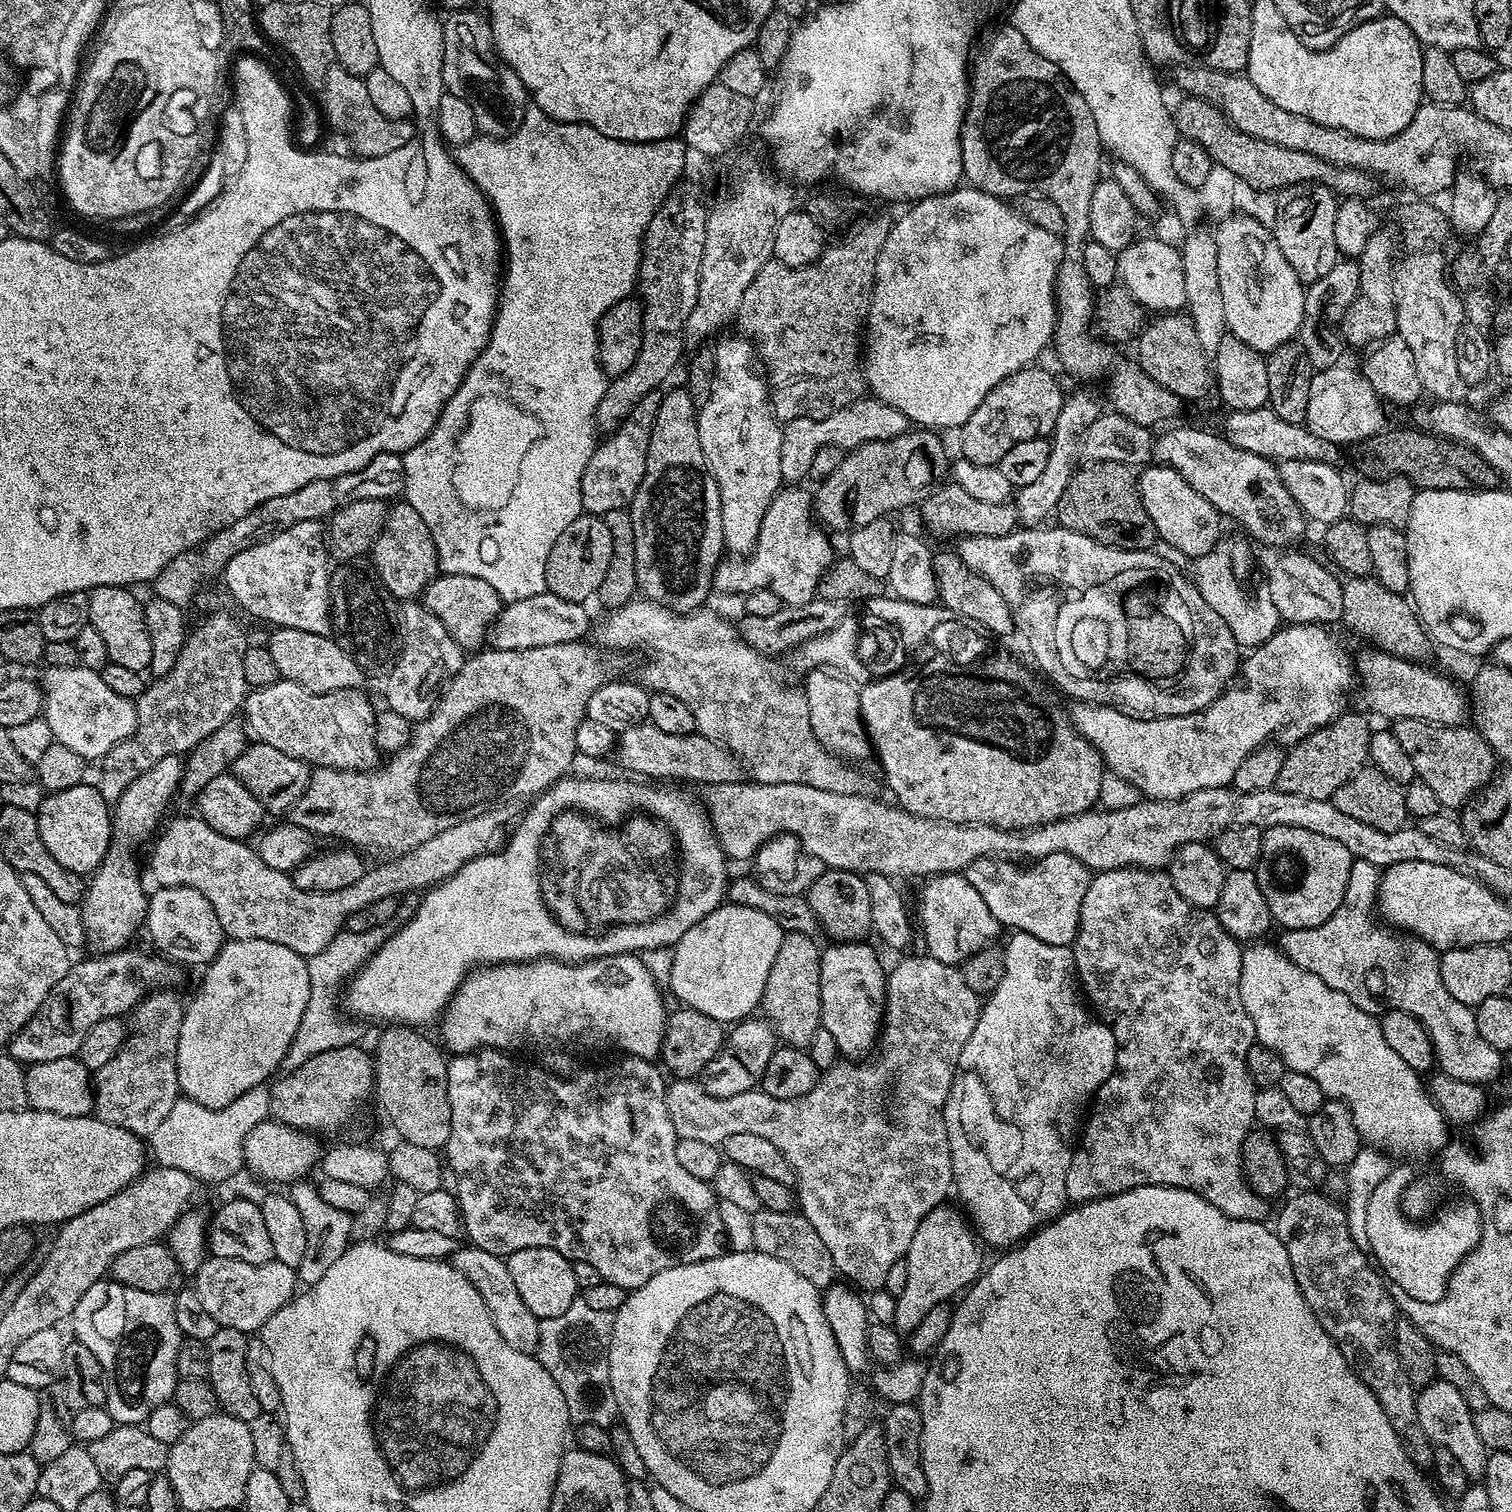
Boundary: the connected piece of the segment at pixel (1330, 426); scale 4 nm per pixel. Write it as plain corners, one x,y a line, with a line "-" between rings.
1341,362
1332,367
1317,369
1313,373
1309,389
1309,403
1306,405
1305,425
1309,431
1334,446
1352,443
1356,446
1373,436
1381,435
1387,429
1386,414
1382,407
1384,406
1380,397
1370,382
1367,382
1364,374
1359,369
1354,370

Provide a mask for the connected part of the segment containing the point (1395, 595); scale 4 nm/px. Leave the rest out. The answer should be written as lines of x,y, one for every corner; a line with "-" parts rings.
1371,574
1354,576
1343,581
1342,624
1350,631
1365,636
1372,643
1369,645
1375,646
1379,651
1389,652
1391,656
1403,660
1423,661
1423,656
1428,652
1428,644
1430,645
1430,637
1424,631
1415,607
1401,593
1382,586
1382,582
1378,582

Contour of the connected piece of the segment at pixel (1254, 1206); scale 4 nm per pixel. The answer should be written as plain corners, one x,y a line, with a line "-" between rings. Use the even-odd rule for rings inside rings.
1115,868
1112,871
1095,873
1088,884
1086,895
1079,910
1079,928
1072,943
1077,979
1081,989
1093,1008
1095,1015
1104,1021
1114,1034
1116,1043
1116,1071
1112,1073
1094,1097
1096,1105
1092,1108
1092,1117
1088,1125
1083,1125
1082,1135
1075,1145
1070,1158
1070,1170
1066,1170
1066,1194
1073,1205
1085,1204
1103,1196
1122,1194
1131,1188
1157,1184
1171,1188
1185,1188
1210,1202
1210,1206
1218,1206
1222,1214
1239,1220
1267,1221
1269,1201
1259,1196
1244,1178
1242,1166
1242,1142
1253,1127
1254,1098
1258,1091
1248,1073
1246,1058
1250,1046
1257,1043
1254,1022
1241,998
1241,954
1243,947
1218,922
1211,909
1194,907
1186,902
1174,890
1173,882
1165,871
1145,868

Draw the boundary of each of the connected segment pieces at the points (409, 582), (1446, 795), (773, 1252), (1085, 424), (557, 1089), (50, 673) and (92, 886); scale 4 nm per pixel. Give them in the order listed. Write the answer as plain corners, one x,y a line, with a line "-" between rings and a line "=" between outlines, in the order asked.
406,502
396,503
389,507
386,522
372,543
370,568
380,587
393,601
412,602
423,594
428,583
437,576
440,563
430,530
426,530
426,522
422,522
418,510
=
1406,718
1395,721
1394,733
1402,750
1410,754
1416,779
1426,782
1426,786
1434,790
1434,798
1438,798
1440,805
1448,810
1456,810
1467,804
1489,783
1493,775
1492,767
1497,767
1498,764
1496,757
1492,755
1492,747
1472,726
1431,724
1425,720
=
761,1207
759,1212
752,1213
752,1225
754,1226
754,1249
762,1254
770,1254
770,1258
778,1258
802,1274
806,1282
814,1287
825,1290
834,1283
838,1273
834,1266
834,1258
830,1258
830,1250
826,1250
822,1238
818,1238
818,1230
810,1226
810,1222
799,1211
779,1213
=
1080,386
1077,392
1069,391
1064,397
1064,405
1058,414
1058,422
1054,426
1050,437
1050,462
1042,469
1042,475
1030,482
1030,486
1022,486
1015,493
1014,503
1018,509
1018,520
1024,526
1040,526
1044,520
1056,511
1058,498
1066,491
1066,486
1074,474
1080,455
1080,437
1086,434
1086,430
1102,415
1100,400
1088,389
1088,386
=
480,1048
477,1052
462,1052
453,1055
448,1060
448,1097
450,1098
450,1138
446,1149
447,1167
452,1168
454,1174
458,1178
458,1188
455,1194
456,1202
460,1205
460,1219
462,1221
462,1232
468,1235
472,1242
472,1248
481,1248
495,1256
506,1258
510,1254
514,1254
518,1250
530,1250
531,1248
549,1248
550,1250
558,1250
558,1254
562,1254
568,1260
577,1260
578,1262
590,1262
590,1266
594,1266
594,1270
598,1270
601,1281
609,1284
617,1284
625,1290
633,1288
641,1288
647,1280
654,1274
658,1274
667,1268
673,1268
679,1264
693,1264
694,1262
702,1262
709,1260
715,1256
721,1255
725,1251
726,1241
724,1239
724,1227
720,1221
720,1209
715,1192
712,1185
707,1180
699,1180
694,1178
694,1174
688,1173
678,1162
678,1154
676,1153
676,1141
678,1139
674,1130
674,1122
670,1122
670,1110
666,1110
666,1102
664,1101
664,1090
666,1087
665,1073
661,1071
651,1060
643,1060
637,1056
621,1055
621,1060
616,1060
613,1064
604,1064
601,1068
588,1068
585,1072
580,1072
577,1076
572,1076
569,1080
559,1080
556,1076
548,1076
548,1072
544,1068
539,1068
536,1064
523,1064
520,1060
515,1060
515,1055
509,1054
507,1051
499,1048
=
77,666
45,667
44,711
42,718
50,726
50,734
55,743
74,750
85,762
100,762
108,751
113,750
124,739
130,739
135,733
135,703
122,694
114,694
106,682
102,682
99,671
94,668
=
172,756
162,758
161,761
158,761
154,764
154,766
150,767
150,770
146,770
144,774
141,774
134,780
134,782
130,783
130,786
126,787
126,790
122,791
121,796
114,803
114,807
112,808
112,841
110,842
110,846
106,850
106,854
104,855
104,860
100,864
100,867
96,869
95,872
91,873
90,879
87,881
86,887
84,889
84,899
82,903
79,905
80,913
82,914
82,922
84,923
84,939
86,941
87,947
90,949
94,948
97,953
110,953
110,952
119,952
120,949
127,949
129,947
130,942
128,939
131,938
132,935
135,934
136,931
141,931
142,925
148,919
148,898
149,893
147,891
144,892
144,884
140,881
140,872
136,869
136,851
139,850
140,847
143,846
144,843
147,845
149,843
150,837
153,835
152,830
157,826
157,828
161,825
161,822
165,819
164,811
168,808
168,803
172,800
172,795
175,797
177,793
180,791
180,779
184,776
184,760
179,756

